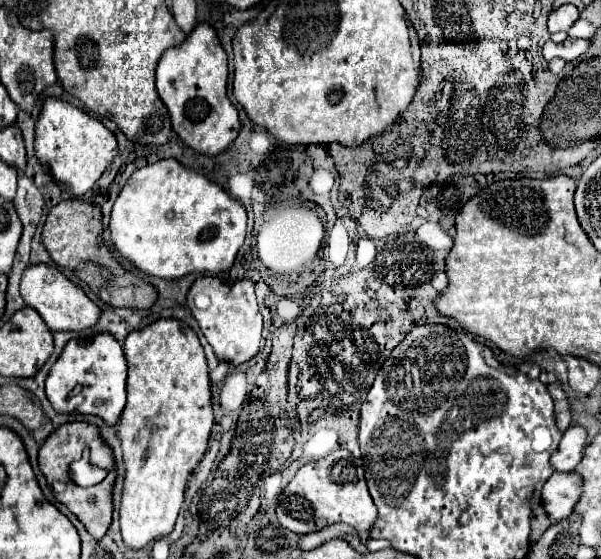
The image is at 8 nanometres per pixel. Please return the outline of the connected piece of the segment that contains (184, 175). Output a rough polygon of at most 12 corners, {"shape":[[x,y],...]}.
{"shape":[[175,159],[137,169],[109,219],[149,277],[223,273],[245,207]]}

